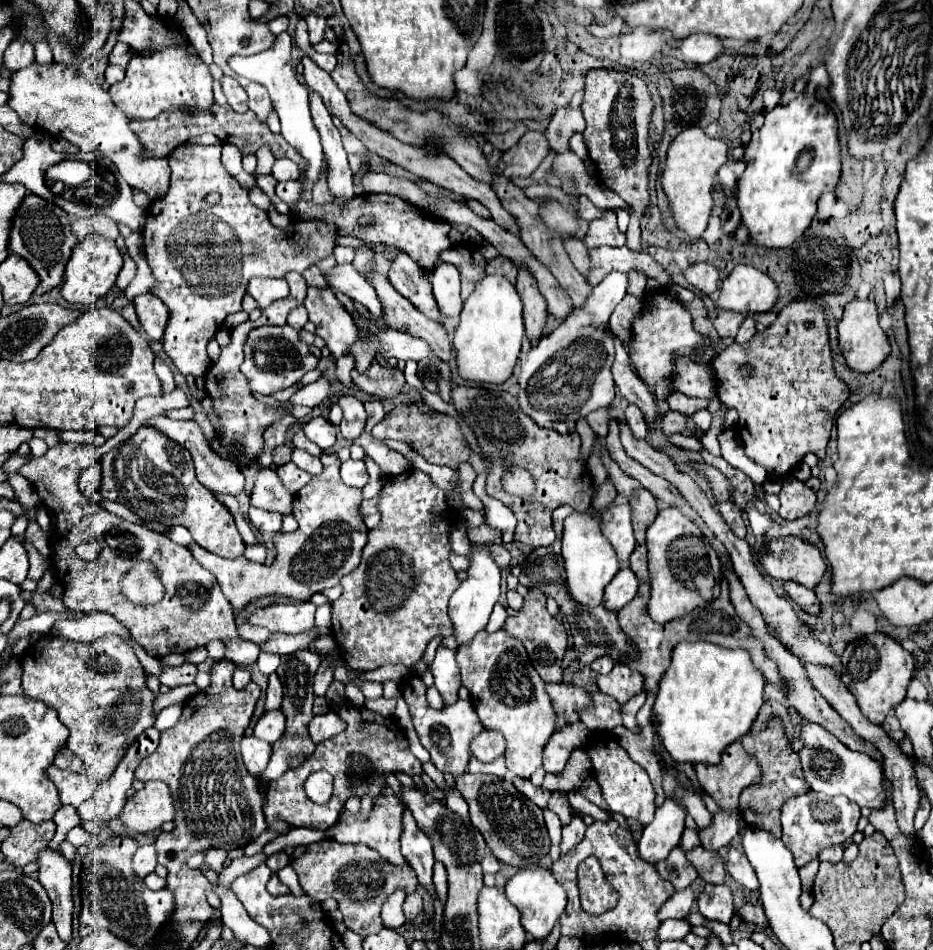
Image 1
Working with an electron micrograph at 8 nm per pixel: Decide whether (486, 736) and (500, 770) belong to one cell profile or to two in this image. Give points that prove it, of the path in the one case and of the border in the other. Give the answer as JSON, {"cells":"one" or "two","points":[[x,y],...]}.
{"cells":"two","points":[[471,756],[476,757],[476,759],[480,760],[482,763],[491,763],[494,762],[497,758],[500,758],[503,754],[505,754]]}

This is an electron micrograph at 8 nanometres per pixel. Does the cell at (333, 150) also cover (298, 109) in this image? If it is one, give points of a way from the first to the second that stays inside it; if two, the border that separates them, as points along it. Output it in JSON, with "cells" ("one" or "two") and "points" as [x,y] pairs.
{"cells":"two","points":[[309,88],[308,101],[312,123],[318,130],[325,160]]}

